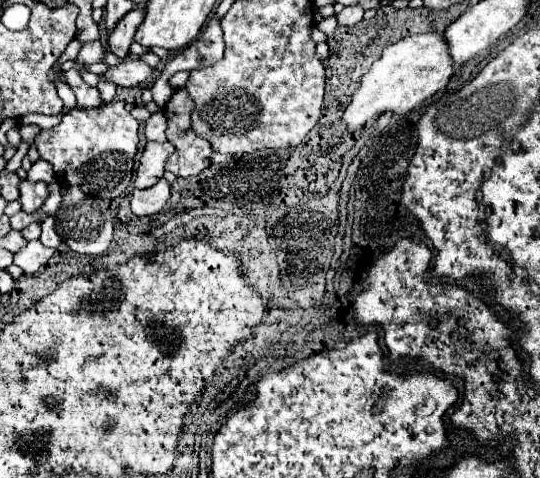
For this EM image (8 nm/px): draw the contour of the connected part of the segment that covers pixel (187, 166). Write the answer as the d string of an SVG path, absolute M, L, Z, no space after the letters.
M176 89L174 95L170 97L170 101L164 107L164 115L168 121L168 141L176 147L176 151L170 155L166 169L172 171L176 177L192 177L192 175L200 175L204 169L210 167L210 157L214 155L214 149L208 145L208 141L204 141L200 135L194 133L192 129L192 99L188 97L186 89Z

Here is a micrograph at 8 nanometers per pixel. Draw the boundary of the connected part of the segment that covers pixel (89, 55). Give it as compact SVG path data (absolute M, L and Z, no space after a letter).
M100 41L83 43L81 50L76 58L77 63L95 64L101 63L104 57L104 48Z

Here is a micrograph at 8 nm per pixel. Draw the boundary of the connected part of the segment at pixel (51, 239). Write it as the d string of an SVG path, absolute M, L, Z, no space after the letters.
M46 217L42 221L42 235L40 235L40 241L46 245L46 247L58 247L60 245L60 235L56 233L56 217Z

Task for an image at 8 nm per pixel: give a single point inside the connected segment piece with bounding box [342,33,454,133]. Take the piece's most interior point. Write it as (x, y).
(410, 71)

